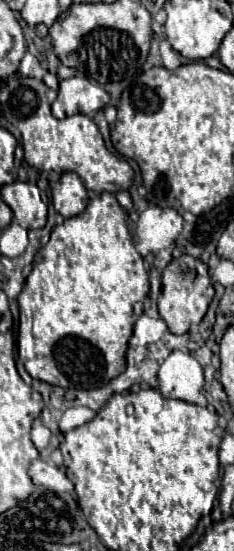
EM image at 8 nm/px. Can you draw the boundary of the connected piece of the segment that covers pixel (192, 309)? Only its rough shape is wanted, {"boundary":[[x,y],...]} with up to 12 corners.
{"boundary":[[202,260],[162,270],[160,318],[172,334],[198,326],[212,298]]}

